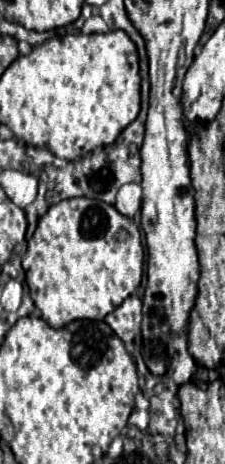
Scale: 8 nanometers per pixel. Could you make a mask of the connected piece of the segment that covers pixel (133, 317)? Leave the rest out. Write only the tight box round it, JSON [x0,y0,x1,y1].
[105,295,141,341]

